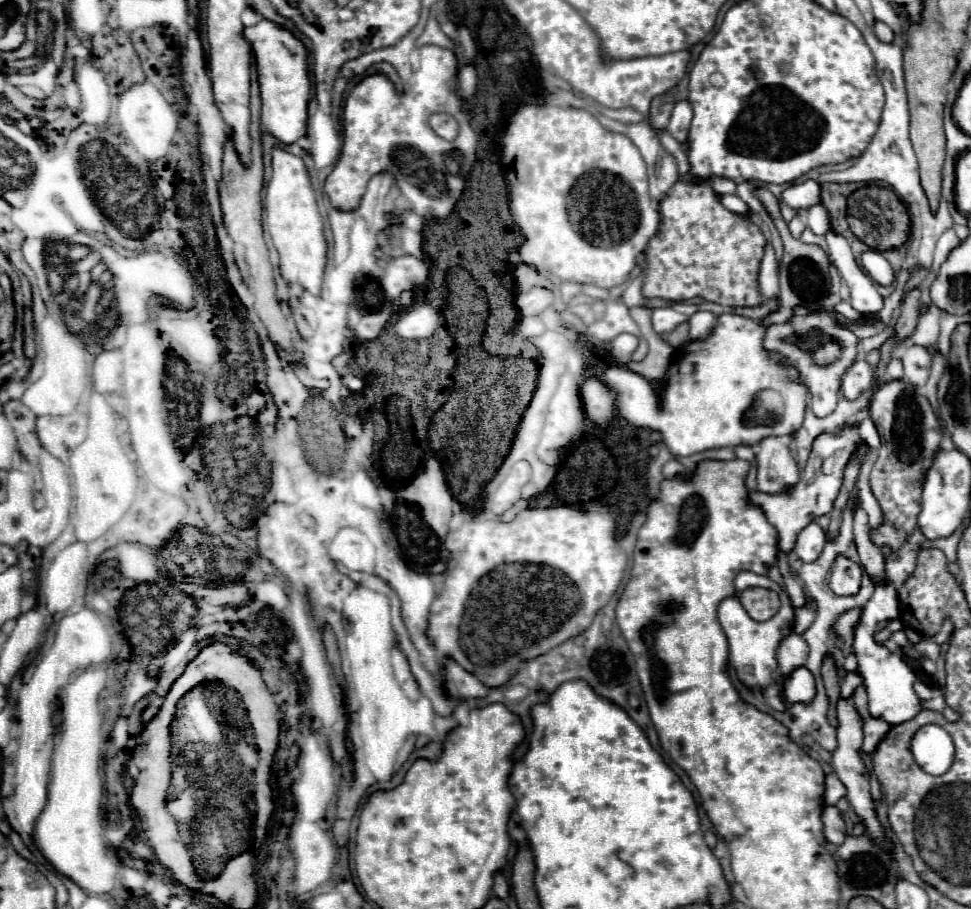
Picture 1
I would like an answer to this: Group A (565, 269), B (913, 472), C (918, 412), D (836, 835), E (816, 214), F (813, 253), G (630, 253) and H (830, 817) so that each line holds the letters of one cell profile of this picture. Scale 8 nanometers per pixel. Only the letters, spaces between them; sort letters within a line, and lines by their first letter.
A G
B C
D H
E
F

